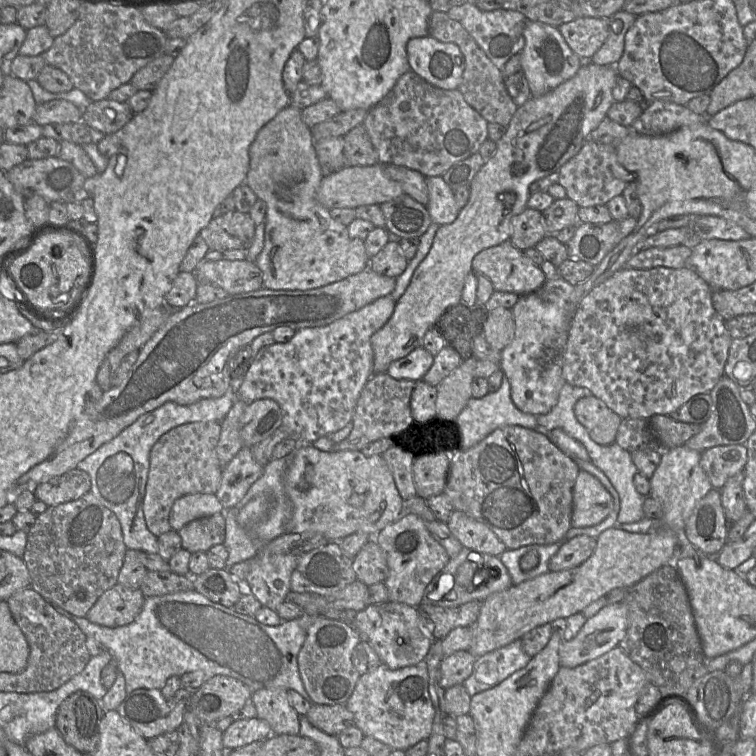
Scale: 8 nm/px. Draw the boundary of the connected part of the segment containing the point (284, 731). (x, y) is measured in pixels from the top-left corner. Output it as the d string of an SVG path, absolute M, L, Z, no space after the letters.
M260 689L251 695L256 717L267 721L272 735L299 735L300 716L292 707L287 690Z

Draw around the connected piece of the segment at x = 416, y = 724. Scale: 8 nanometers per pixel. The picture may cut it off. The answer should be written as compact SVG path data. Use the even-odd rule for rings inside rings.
M424 661L396 670L380 663L374 670L359 677L345 706L354 716L354 725L364 736L373 737L393 750L406 751L421 740L428 739L432 731L435 709L429 695L429 677Z

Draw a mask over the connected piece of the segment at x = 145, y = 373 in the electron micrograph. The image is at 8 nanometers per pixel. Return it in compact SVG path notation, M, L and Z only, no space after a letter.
M366 268L343 280L315 289L272 290L263 287L252 292L227 295L208 303L193 302L173 309L165 323L139 350L139 357L125 379L104 391L95 404L85 407L54 452L17 479L11 488L11 497L25 490L34 493L40 483L76 468L80 461L115 438L141 415L166 402L191 405L201 399L222 397L231 386L227 365L223 376L214 378L214 383L208 382L208 375L200 378L200 370L222 348L237 352L258 336L279 327L290 327L297 331L328 325L380 297L391 295L395 286L396 278Z

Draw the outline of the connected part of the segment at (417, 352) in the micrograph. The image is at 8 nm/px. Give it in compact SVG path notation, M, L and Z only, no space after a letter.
M418 347L406 357L392 362L386 373L396 380L420 381L432 367L434 357L423 347Z

